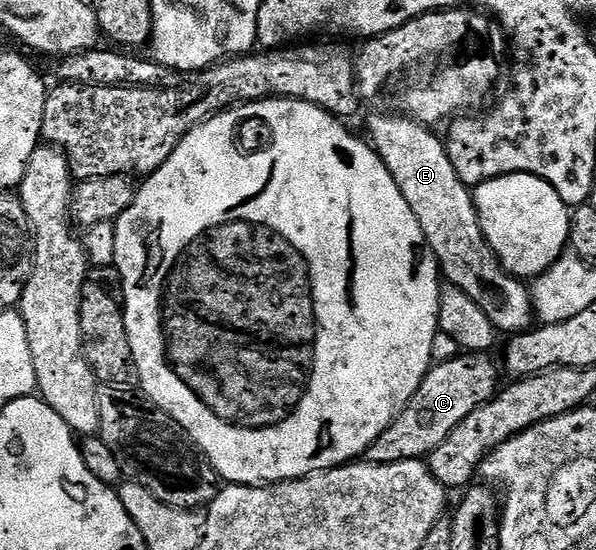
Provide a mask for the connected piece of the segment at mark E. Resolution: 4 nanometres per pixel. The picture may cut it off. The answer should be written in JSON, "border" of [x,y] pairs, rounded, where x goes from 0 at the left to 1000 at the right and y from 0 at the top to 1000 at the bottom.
{"border":[[[639,204],[617,211],[617,256],[643,298],[649,298],[649,313],[656,313],[663,335],[669,335],[676,364],[696,385],[696,400],[703,400],[703,415],[710,415],[710,429],[716,429],[716,444],[733,469],[742,507],[775,527],[824,582],[829,602],[842,600],[847,611],[879,607],[898,585],[889,522],[876,507],[847,496],[841,475],[817,444],[810,415],[804,415],[794,345],[770,327],[745,256],[733,253],[721,231],[693,215],[648,211]]]}

